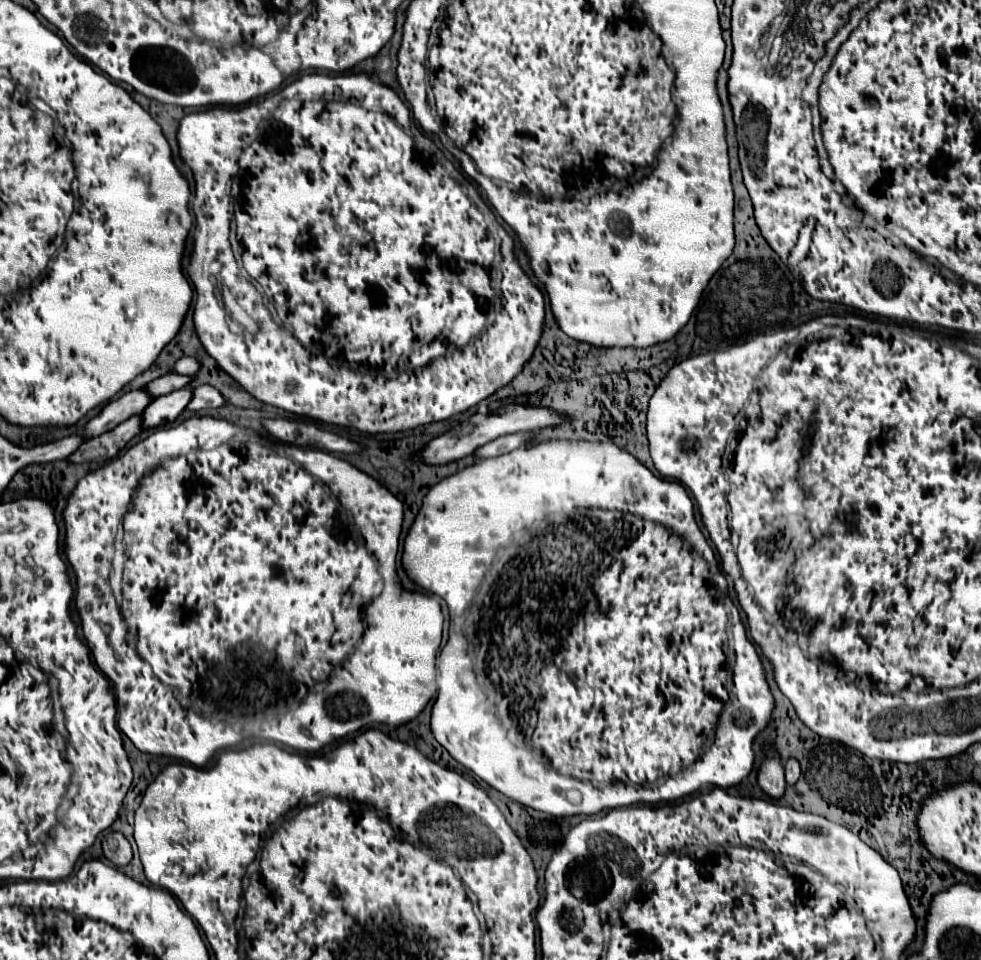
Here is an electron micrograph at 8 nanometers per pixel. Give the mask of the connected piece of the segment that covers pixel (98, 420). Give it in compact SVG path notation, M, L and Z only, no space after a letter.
M144 388L126 392L118 400L112 400L108 406L104 406L104 410L86 424L86 432L84 434L88 438L100 436L100 434L112 430L114 426L118 426L120 422L128 420L130 416L142 414L142 410L146 410L146 406L152 400L154 400L154 396L148 394L148 390L144 390Z

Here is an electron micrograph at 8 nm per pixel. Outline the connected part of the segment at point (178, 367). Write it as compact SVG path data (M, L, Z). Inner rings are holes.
M180 358L176 364L174 364L174 368L172 368L174 372L178 372L178 374L188 374L188 376L194 376L196 374L196 370L198 370L198 360L196 358Z

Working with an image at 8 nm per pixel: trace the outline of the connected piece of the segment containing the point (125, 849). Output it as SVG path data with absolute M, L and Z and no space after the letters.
M110 832L102 840L102 852L114 866L126 866L132 860L130 842L122 832Z

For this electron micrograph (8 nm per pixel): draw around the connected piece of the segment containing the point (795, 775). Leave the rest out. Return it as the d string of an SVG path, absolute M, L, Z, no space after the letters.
M788 758L788 762L786 762L786 782L788 784L796 784L796 780L800 778L800 764L798 764L798 760L796 758Z

